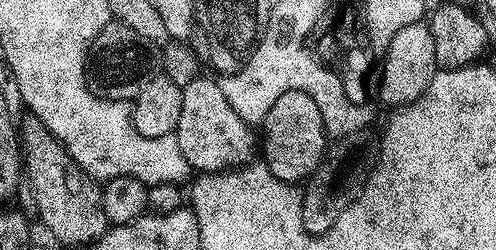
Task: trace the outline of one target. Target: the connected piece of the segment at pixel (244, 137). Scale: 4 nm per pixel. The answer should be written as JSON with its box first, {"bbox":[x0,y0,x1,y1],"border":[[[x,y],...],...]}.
{"bbox":[175,75,252,172],"border":[[[199,75],[191,83],[182,86],[183,106],[175,136],[184,158],[196,172],[220,172],[226,168],[240,166],[252,157],[252,128],[239,119],[238,113],[227,101],[220,82]]]}

